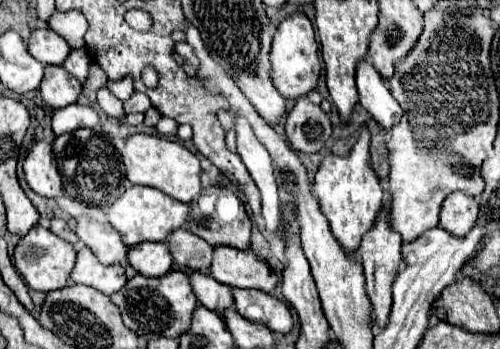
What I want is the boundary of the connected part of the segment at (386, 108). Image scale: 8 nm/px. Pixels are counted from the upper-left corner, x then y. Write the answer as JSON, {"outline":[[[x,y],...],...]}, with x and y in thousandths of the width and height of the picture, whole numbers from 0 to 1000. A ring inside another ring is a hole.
{"outline":[[[740,166],[724,172],[716,183],[716,206],[712,206],[712,246],[716,246],[716,269],[720,269],[720,298],[724,309],[768,367],[780,372],[784,361],[792,361],[804,338],[804,309],[796,304],[796,292],[784,281],[780,258],[772,252],[772,235],[764,229],[764,218],[752,206],[752,195],[744,189]]]}

